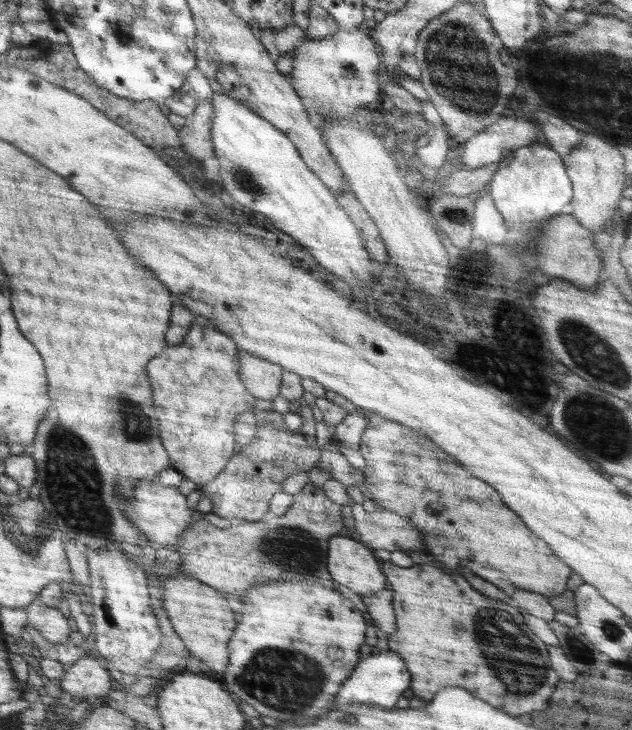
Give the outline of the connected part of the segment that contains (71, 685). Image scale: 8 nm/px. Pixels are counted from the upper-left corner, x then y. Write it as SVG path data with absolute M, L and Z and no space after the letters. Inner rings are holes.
M86 654L70 665L66 674L57 683L64 692L69 692L74 699L98 698L105 701L107 692L112 687L111 675L103 657Z

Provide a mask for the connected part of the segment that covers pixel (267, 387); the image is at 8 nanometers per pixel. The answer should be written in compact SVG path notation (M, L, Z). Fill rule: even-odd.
M238 347L235 360L239 362L240 380L256 398L272 401L279 395L283 375L280 365L254 356L242 347Z

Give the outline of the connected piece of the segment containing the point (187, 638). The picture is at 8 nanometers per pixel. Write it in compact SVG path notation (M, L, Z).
M183 572L174 574L166 579L164 584L164 608L170 614L176 634L182 638L193 659L204 661L209 668L223 674L228 666L228 640L236 629L234 611L230 608L226 598L214 587L208 586L200 580L191 578Z

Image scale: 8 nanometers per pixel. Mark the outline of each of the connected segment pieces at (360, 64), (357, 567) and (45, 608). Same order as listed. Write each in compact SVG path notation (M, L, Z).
M338 31L331 36L319 40L305 40L295 49L292 57L292 87L303 101L304 108L309 114L311 122L317 127L322 124L325 114L354 117L355 111L363 104L378 104L378 93L382 90L383 75L382 62L378 57L378 46L369 35L356 31Z
M336 534L329 540L326 568L338 584L362 596L388 588L381 561L367 545L353 537Z
M38 596L23 609L26 612L28 625L54 645L68 639L74 629L73 622L66 619L56 605L47 605Z

